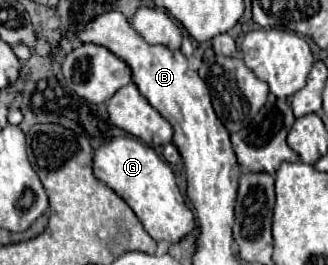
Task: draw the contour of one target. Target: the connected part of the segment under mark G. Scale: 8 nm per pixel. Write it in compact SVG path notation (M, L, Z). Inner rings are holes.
M115 137L103 143L93 155L93 173L101 183L113 189L133 209L133 213L143 223L145 231L155 241L163 239L175 243L193 229L193 213L189 211L183 201L183 195L177 189L171 167L139 139Z

